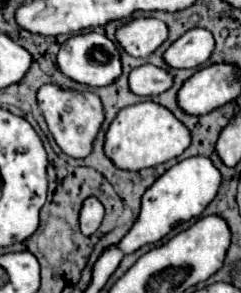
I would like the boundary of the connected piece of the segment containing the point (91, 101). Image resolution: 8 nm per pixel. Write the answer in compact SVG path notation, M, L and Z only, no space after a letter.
M43 85L37 93L39 109L43 111L43 117L49 125L51 135L55 137L57 145L67 153L69 157L83 159L93 151L93 141L105 121L105 111L101 99L91 93L91 91L73 91L73 89L63 89L59 85Z

